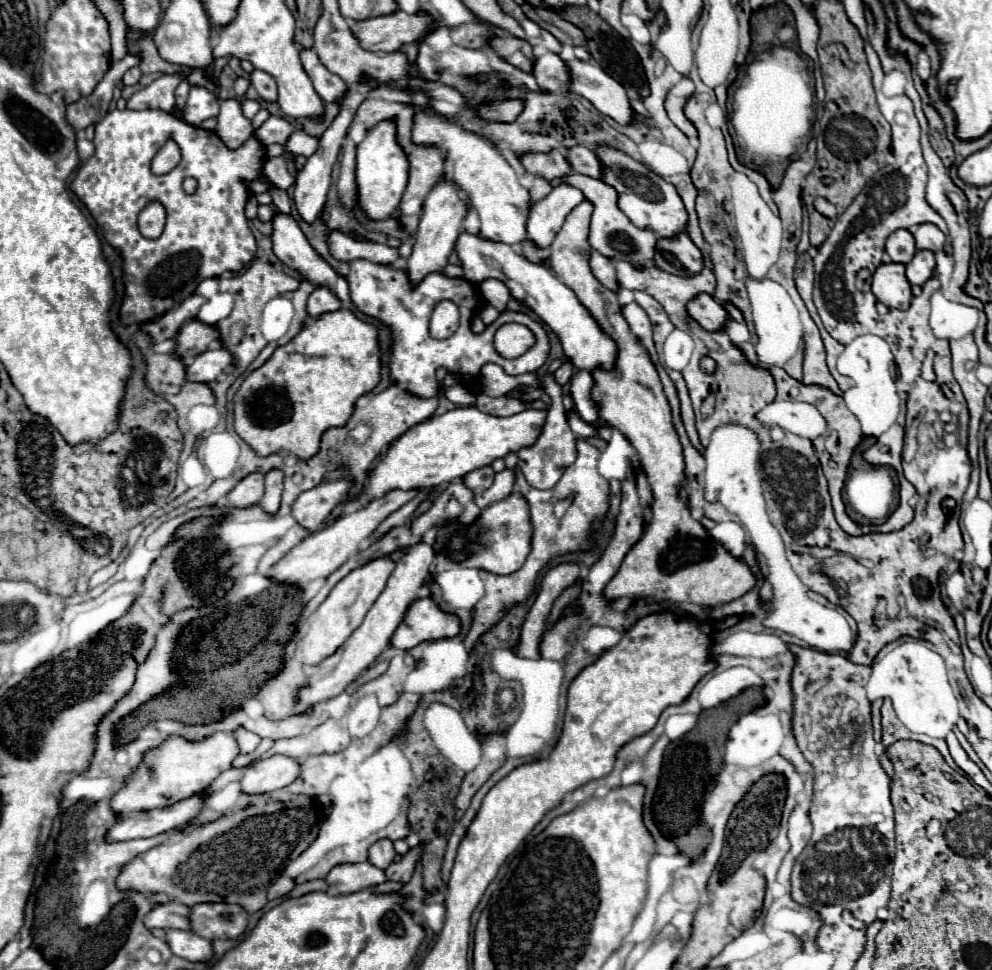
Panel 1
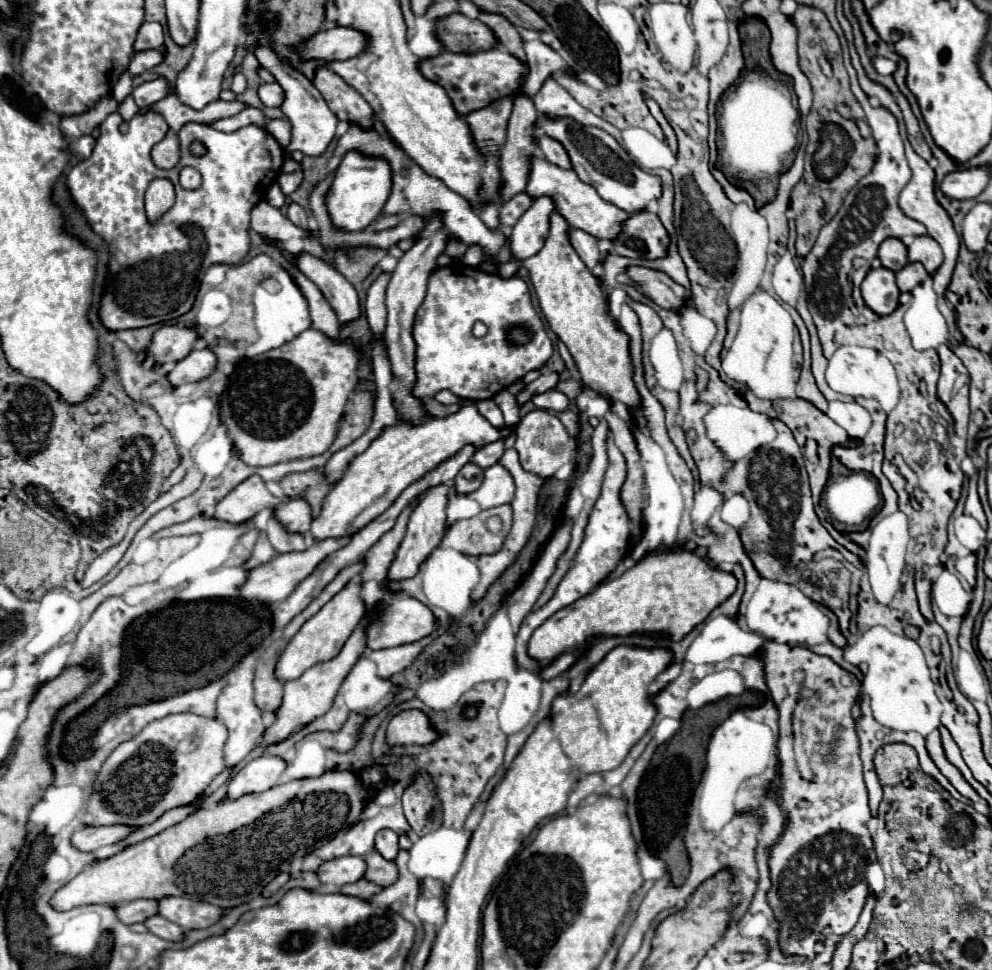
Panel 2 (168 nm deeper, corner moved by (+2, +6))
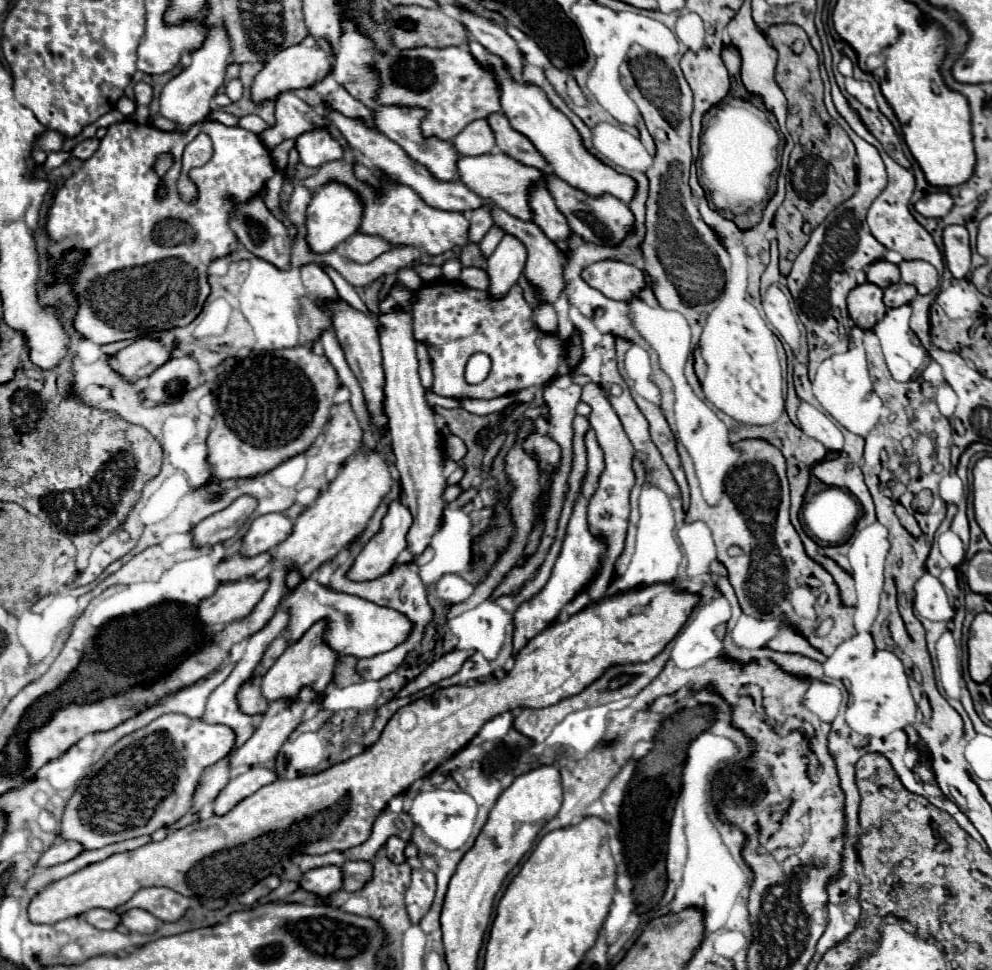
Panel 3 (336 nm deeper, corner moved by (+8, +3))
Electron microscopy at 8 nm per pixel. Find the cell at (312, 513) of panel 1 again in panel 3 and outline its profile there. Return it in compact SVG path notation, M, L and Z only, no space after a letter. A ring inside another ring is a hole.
M277 512L277 514L259 516L251 522L251 526L243 538L241 554L257 556L261 552L269 552L279 542L283 542L291 534L291 530L293 530L293 522L285 514Z

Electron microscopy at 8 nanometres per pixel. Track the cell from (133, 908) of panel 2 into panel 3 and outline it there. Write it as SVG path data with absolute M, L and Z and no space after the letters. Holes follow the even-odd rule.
M101 908L85 912L83 918L85 918L91 926L95 926L95 928L99 928L99 930L113 930L115 924L119 922L119 916L117 916L115 912L111 912L111 910L101 910Z

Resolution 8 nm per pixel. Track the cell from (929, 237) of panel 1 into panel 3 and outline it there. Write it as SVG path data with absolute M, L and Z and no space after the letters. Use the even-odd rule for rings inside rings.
M923 260L901 262L899 270L901 270L901 282L915 286L917 292L923 294L923 296L937 288L937 282L939 282L937 270L931 264L923 262Z

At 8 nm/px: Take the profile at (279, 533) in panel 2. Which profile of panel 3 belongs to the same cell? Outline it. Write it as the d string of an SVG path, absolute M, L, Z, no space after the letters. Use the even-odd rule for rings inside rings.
M289 572L287 576L287 586L291 588L291 594L283 600L287 604L289 612L289 624L287 624L287 638L289 642L301 640L301 636L319 620L325 620L325 632L323 632L323 642L329 644L333 652L339 656L355 656L355 658L369 658L377 656L381 652L387 652L401 644L409 632L411 632L411 622L385 606L377 606L373 602L361 600L357 596L349 594L339 594L331 592L329 588L309 580L301 580L299 572Z

